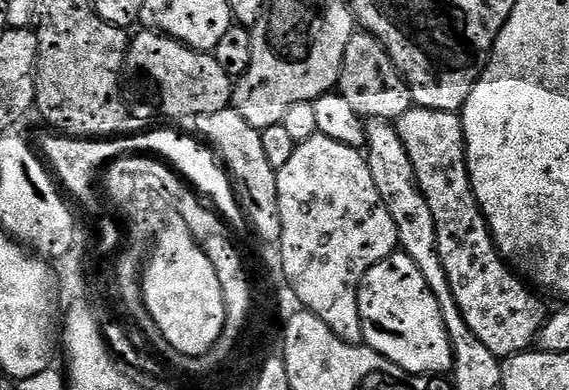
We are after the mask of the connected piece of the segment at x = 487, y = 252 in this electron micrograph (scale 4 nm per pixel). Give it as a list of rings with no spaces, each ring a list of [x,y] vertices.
[[[414,106],[403,112],[395,125],[399,140],[403,140],[403,148],[407,148],[407,156],[411,156],[417,187],[423,192],[427,208],[431,208],[431,216],[435,218],[439,260],[443,260],[451,296],[455,296],[455,304],[459,312],[463,312],[467,328],[471,328],[479,341],[499,359],[526,353],[532,347],[529,345],[538,341],[547,309],[514,273],[493,243],[493,234],[471,188],[469,165],[465,159],[465,129],[460,113]]]

